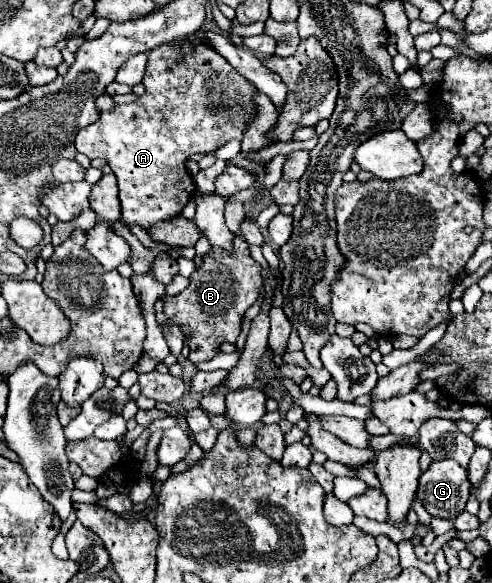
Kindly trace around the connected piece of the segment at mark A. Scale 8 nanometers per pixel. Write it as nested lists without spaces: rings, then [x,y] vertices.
[[[167,44],[151,50],[143,78],[145,94],[139,96],[131,104],[117,104],[109,112],[101,112],[97,124],[89,124],[89,128],[79,130],[75,136],[77,152],[85,154],[87,158],[105,158],[111,166],[113,174],[119,182],[119,200],[121,200],[121,214],[123,222],[139,224],[143,230],[149,230],[161,220],[173,220],[181,214],[183,206],[195,194],[195,184],[191,174],[187,172],[185,164],[195,152],[213,152],[231,138],[241,140],[245,132],[245,120],[249,120],[249,112],[253,112],[253,90],[255,86],[249,84],[235,68],[229,68],[227,60],[221,60],[209,48],[201,48],[193,60],[177,62],[177,52],[167,48]]]

